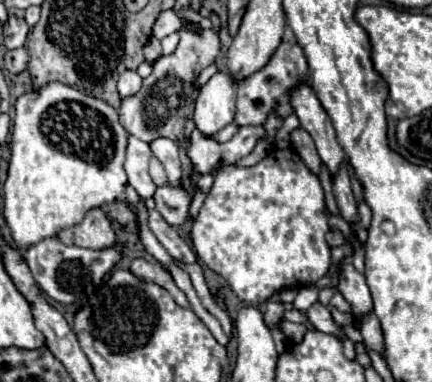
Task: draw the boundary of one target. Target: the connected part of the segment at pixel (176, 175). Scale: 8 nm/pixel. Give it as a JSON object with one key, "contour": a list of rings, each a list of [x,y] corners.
{"contour":[[[159,137],[157,141],[153,141],[151,151],[163,163],[169,185],[179,187],[183,183],[183,171],[181,171],[181,161],[179,161],[179,145],[175,141]]]}

